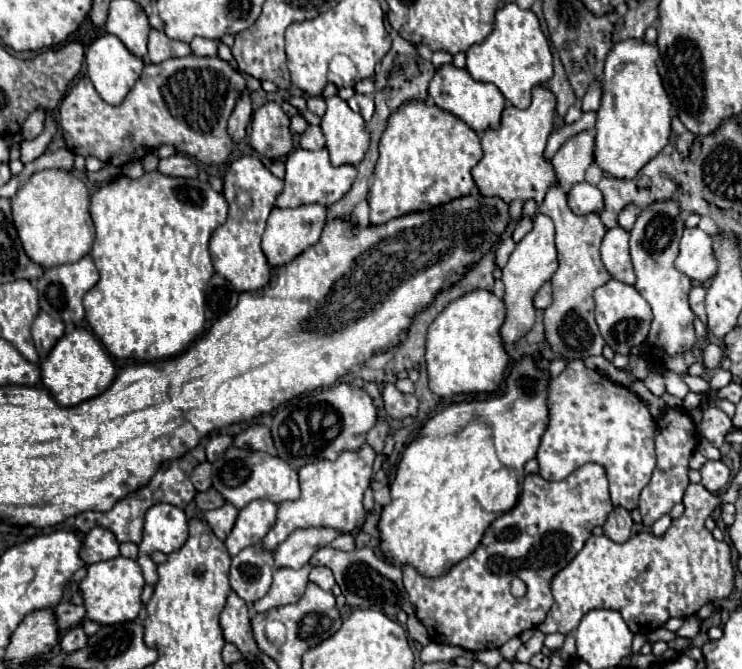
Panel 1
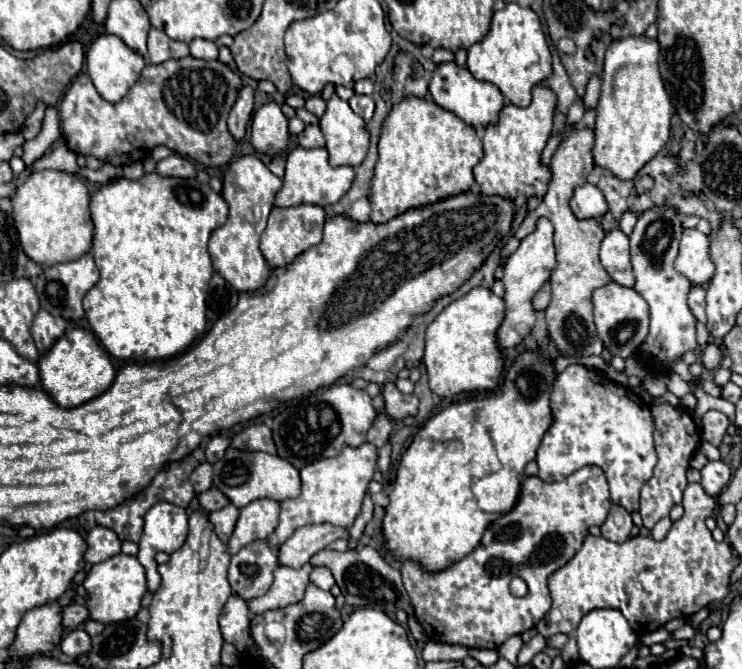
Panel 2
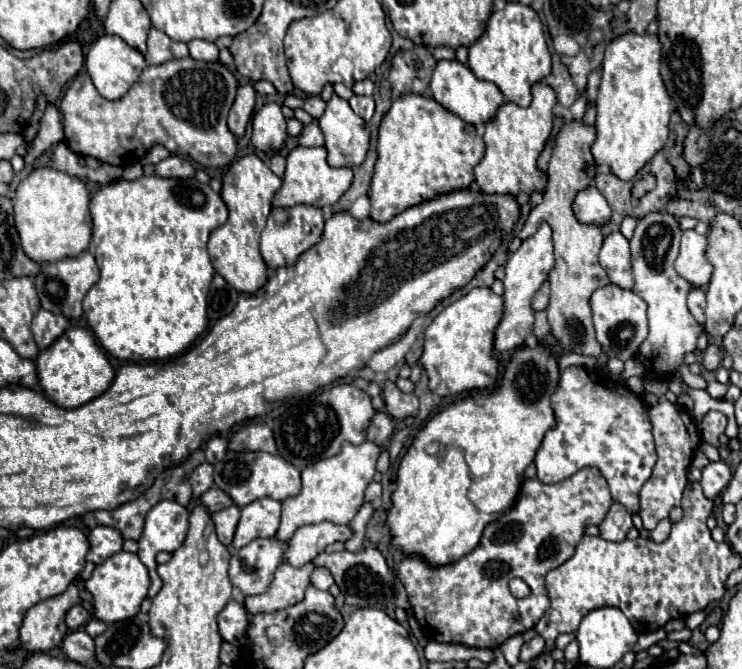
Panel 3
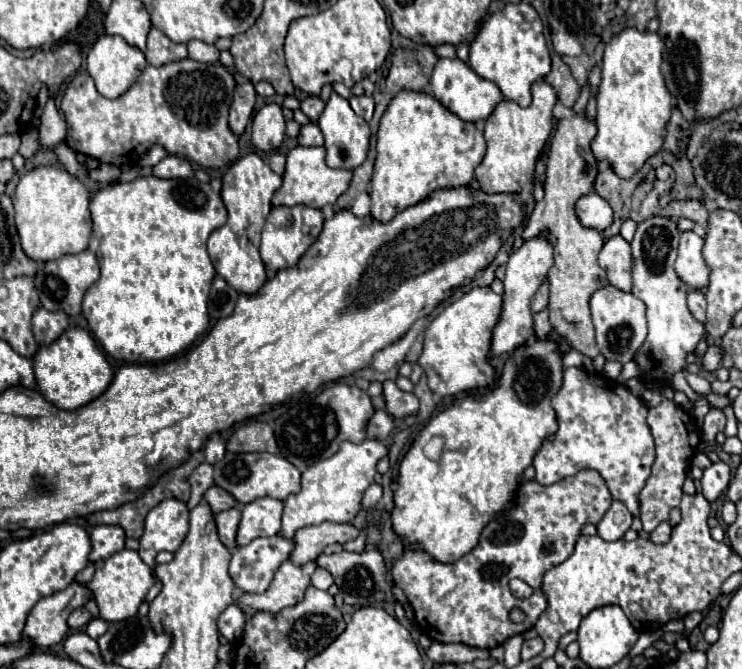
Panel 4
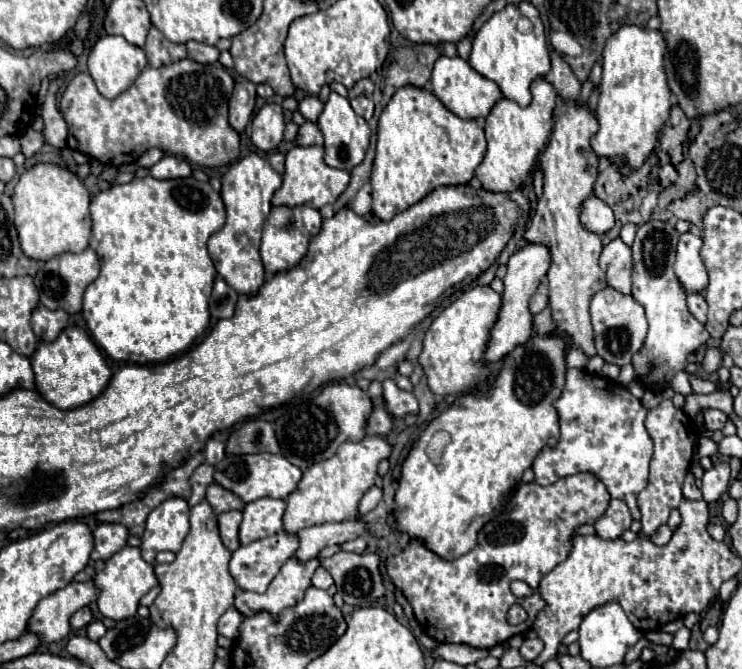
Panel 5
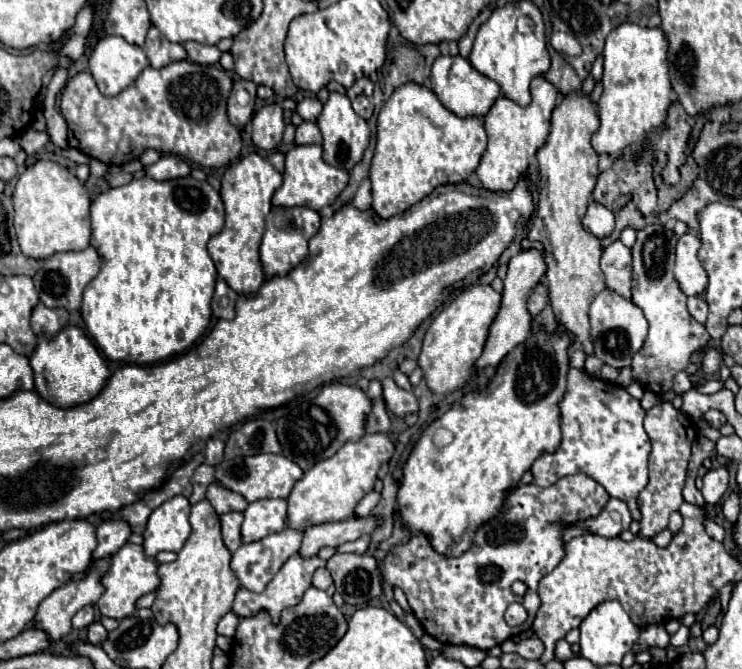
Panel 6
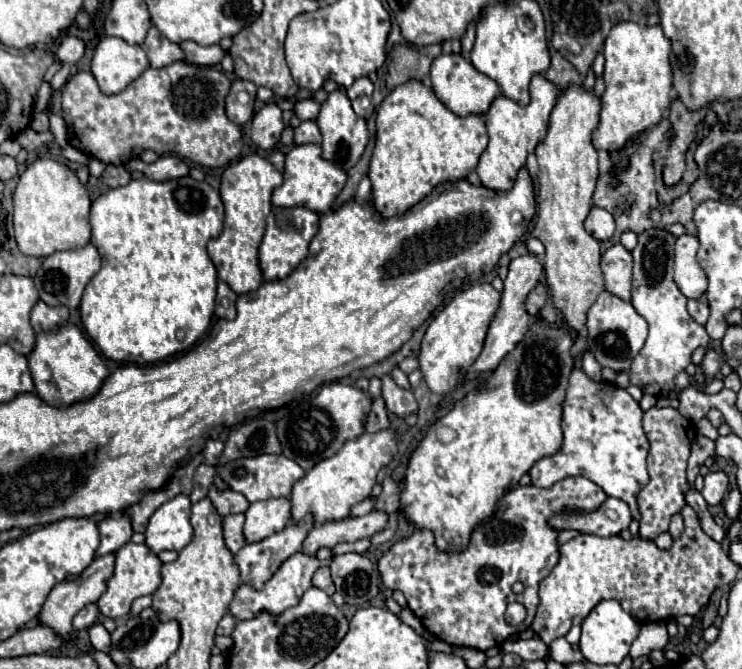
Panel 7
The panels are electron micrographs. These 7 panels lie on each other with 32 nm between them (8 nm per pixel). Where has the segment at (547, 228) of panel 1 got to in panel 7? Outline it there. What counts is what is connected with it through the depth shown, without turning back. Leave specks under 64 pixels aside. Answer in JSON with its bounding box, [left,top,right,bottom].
[464,254,544,382]

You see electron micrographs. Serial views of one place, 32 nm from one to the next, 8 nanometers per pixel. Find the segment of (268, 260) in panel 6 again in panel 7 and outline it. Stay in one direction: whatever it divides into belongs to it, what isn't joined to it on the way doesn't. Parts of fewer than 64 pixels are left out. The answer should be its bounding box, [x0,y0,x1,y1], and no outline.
[258,206,318,282]

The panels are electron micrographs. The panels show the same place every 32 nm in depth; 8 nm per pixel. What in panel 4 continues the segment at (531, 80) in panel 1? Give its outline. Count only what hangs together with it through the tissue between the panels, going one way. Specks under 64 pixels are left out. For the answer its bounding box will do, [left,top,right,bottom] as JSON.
[468,4,550,106]

